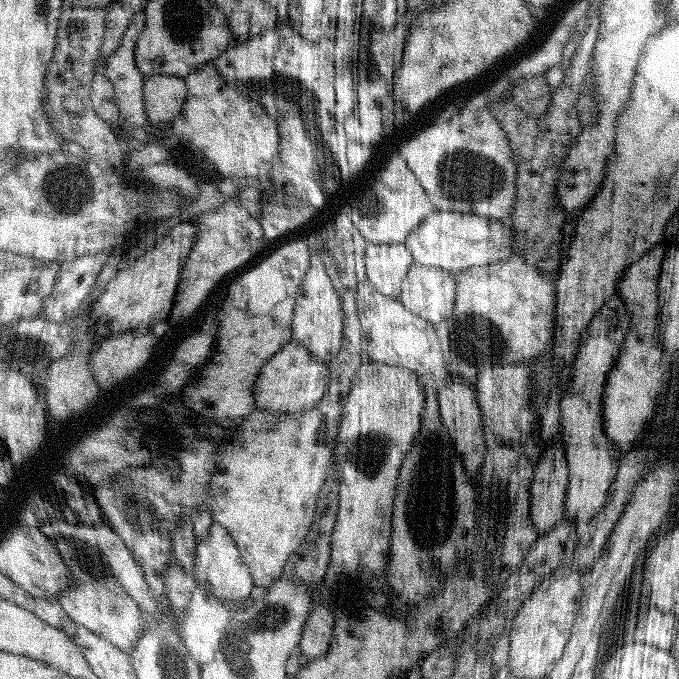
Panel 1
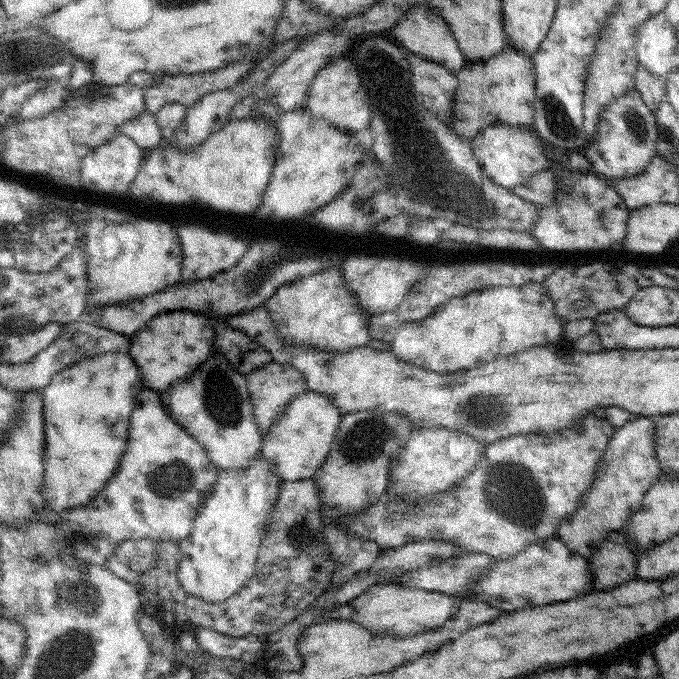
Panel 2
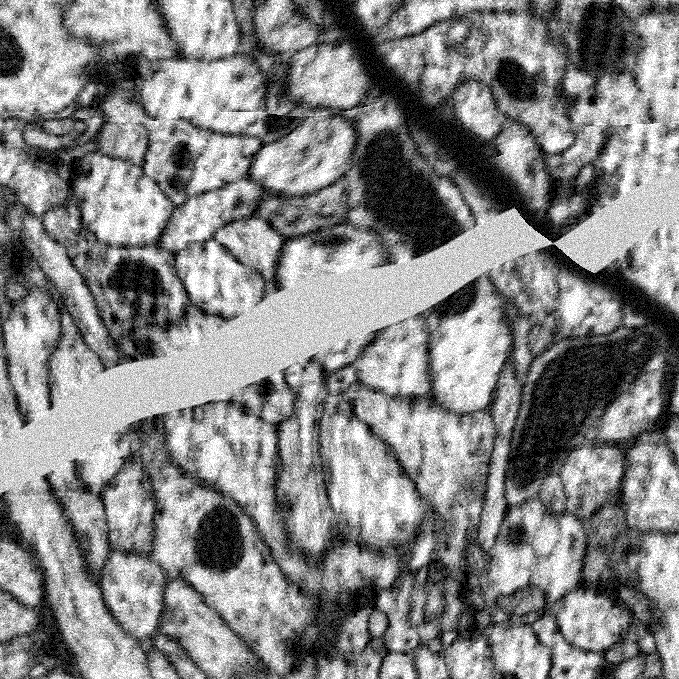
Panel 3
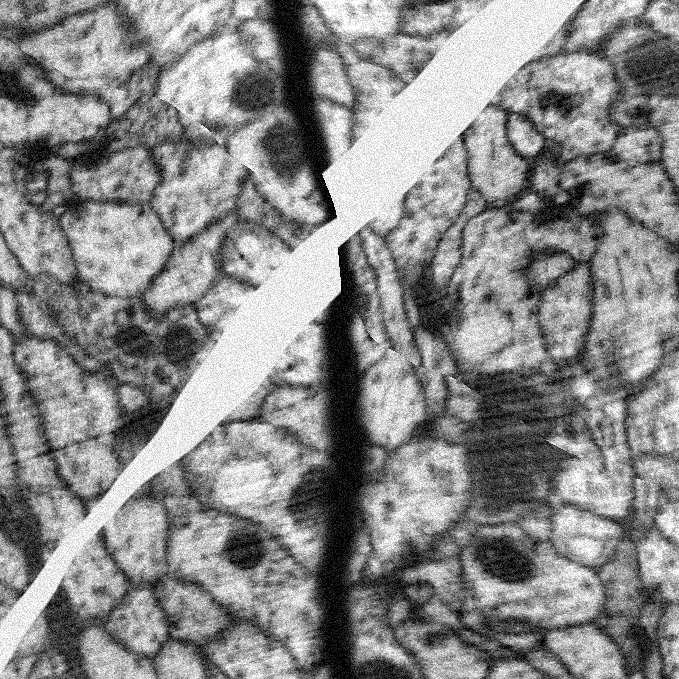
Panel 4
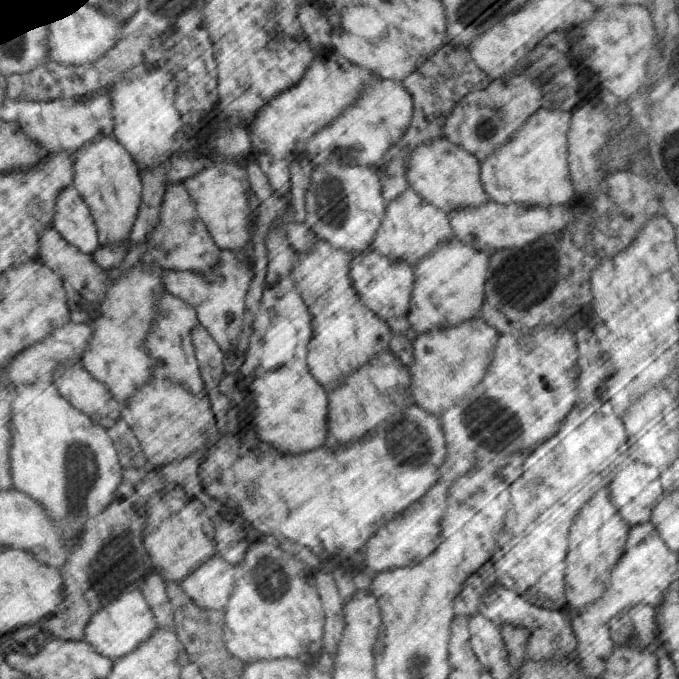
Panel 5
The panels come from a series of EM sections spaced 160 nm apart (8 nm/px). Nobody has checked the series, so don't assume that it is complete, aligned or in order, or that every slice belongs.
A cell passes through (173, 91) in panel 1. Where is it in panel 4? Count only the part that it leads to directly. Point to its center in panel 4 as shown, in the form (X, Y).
(523, 137)

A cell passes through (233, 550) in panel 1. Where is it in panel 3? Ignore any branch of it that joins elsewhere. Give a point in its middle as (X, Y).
(526, 549)

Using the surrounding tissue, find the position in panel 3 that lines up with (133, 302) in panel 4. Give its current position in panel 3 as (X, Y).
(120, 258)

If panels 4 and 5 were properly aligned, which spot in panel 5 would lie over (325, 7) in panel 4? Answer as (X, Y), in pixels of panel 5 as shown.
(161, 98)

